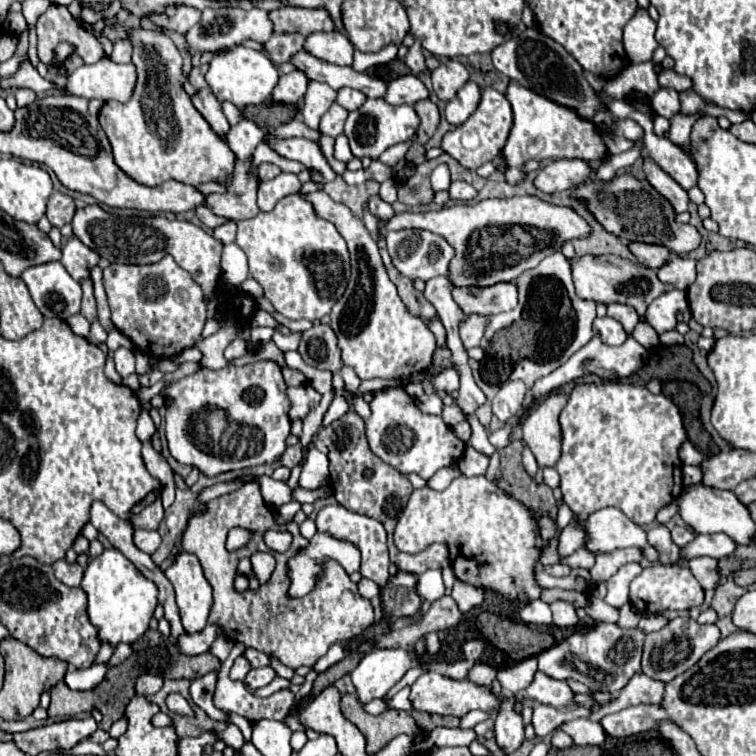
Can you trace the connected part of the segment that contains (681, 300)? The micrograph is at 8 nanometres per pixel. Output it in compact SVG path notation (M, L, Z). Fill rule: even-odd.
M671 290L655 298L655 302L651 302L645 318L659 334L663 334L677 326L677 314L685 312L687 306L687 292Z

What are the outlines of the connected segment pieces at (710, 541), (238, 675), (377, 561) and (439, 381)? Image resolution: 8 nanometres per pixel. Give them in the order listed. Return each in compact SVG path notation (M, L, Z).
M697 534L693 542L681 548L681 560L687 562L691 558L709 556L709 558L725 558L735 552L737 544L727 538L727 534Z
M239 656L239 658L233 662L233 668L231 668L229 678L231 678L231 680L245 680L245 676L247 676L249 670L251 670L249 662L247 662L243 656Z
M339 504L323 506L319 510L315 522L317 522L319 532L329 532L329 534L335 534L335 538L347 538L349 542L355 542L361 550L361 570L359 572L363 574L363 578L377 582L379 588L385 588L385 584L389 580L389 554L387 554L387 534L383 530L381 522L377 522L369 516L351 512Z
M451 368L451 370L443 370L439 376L431 376L431 374L427 374L427 378L431 378L433 380L433 384L435 384L435 390L445 390L445 392L455 392L455 390L459 390L459 374Z

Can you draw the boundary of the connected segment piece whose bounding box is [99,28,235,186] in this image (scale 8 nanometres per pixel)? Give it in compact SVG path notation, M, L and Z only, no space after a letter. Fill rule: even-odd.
M137 28L129 36L133 42L133 64L137 68L135 90L127 102L109 100L103 104L99 112L99 124L111 142L115 164L125 174L129 174L131 178L135 178L139 184L145 186L159 186L165 180L177 180L189 186L197 186L201 182L211 182L211 180L225 182L231 176L235 156L231 154L231 148L211 130L211 126L207 126L205 118L195 110L191 98L183 90L185 74L179 50L175 48L169 36L151 30Z

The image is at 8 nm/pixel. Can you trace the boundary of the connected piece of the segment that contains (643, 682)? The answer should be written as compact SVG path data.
M635 674L629 684L617 694L615 702L605 704L604 706L595 706L589 717L592 721L599 722L607 714L611 712L619 712L627 706L635 706L635 704L661 704L663 700L663 692L665 692L665 684L653 678L647 678L645 674Z

